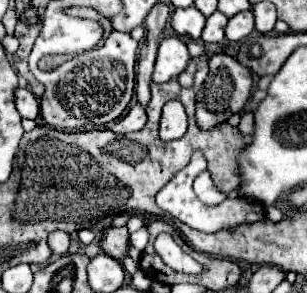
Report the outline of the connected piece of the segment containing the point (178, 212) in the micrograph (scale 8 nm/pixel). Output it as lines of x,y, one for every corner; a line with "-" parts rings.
197,150
193,154
188,166
182,169
181,172
177,172
177,174
159,190
159,194
157,194
157,206
159,206
163,212
171,214
173,218
181,220
183,224
187,224
187,226
191,226
191,228
195,228
195,230
201,230
201,232
209,232
209,234
219,232
219,230
233,230
233,228
239,226
239,224
257,222
257,220
265,218
263,206
261,206
259,202
249,202
247,198
233,198
233,200
227,198
227,200
223,200
219,206
215,206
215,208
203,206
203,204
199,202
199,198
197,198
195,192
193,192
193,180
195,180
201,170
205,170
206,168
206,158

